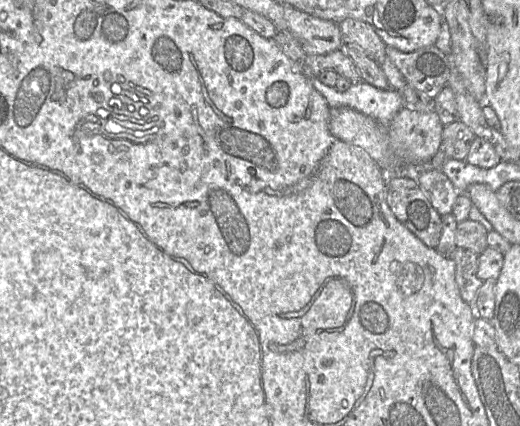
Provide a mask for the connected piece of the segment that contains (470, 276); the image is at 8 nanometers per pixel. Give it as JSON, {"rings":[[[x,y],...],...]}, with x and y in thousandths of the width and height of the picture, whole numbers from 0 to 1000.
{"rings":[[[879,580],[865,601],[875,615],[875,657],[888,704],[910,716],[929,660],[917,650],[919,601],[902,585]]]}

